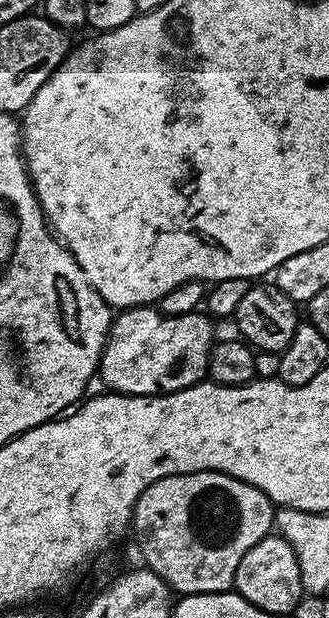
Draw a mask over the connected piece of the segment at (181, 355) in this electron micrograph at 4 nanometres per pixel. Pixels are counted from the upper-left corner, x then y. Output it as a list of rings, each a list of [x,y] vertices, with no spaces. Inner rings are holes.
[[[153,306],[118,311],[101,355],[99,380],[108,391],[128,396],[159,396],[202,383],[215,343],[209,323],[210,317],[201,310],[181,316],[166,316]]]

